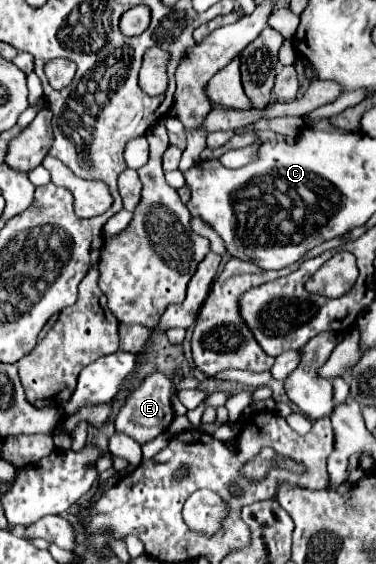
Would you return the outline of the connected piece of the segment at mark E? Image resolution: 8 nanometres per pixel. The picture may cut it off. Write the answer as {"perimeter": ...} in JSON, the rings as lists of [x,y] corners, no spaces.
{"perimeter":[[[153,373],[147,379],[143,379],[135,391],[131,391],[125,405],[119,409],[119,415],[115,419],[115,429],[119,433],[133,437],[139,445],[145,445],[147,441],[165,433],[173,417],[175,413],[171,407],[171,381],[163,373]]]}

